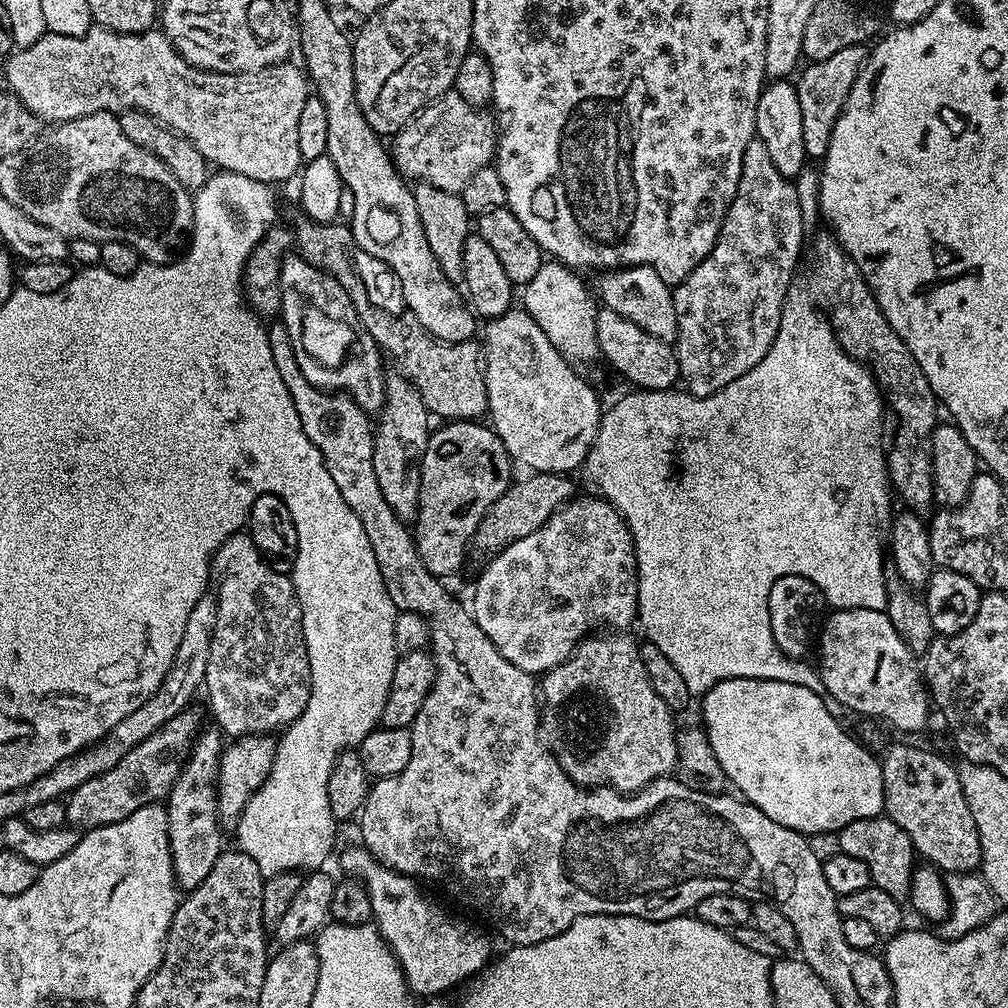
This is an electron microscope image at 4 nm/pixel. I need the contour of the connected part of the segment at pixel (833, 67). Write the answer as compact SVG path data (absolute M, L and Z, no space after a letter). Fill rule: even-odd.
M855 44L846 50L838 50L838 54L831 58L811 61L807 65L809 68L804 68L795 77L796 93L802 109L802 143L806 146L806 154L813 161L823 161L830 146L830 134L834 134L834 122L838 122L838 114L842 114L842 106L846 106L850 86L854 86L854 78L858 78L865 59L865 45Z

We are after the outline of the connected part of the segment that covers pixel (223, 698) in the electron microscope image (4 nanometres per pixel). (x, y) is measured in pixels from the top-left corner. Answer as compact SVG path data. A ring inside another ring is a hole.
M247 534L228 536L212 556L210 580L214 588L216 584L214 595L218 616L216 627L212 629L210 662L206 662L203 691L208 692L208 704L216 719L215 727L228 738L279 733L304 713L310 698L310 662L302 634L302 610L292 585L293 577L283 576L271 566L276 567L269 563Z

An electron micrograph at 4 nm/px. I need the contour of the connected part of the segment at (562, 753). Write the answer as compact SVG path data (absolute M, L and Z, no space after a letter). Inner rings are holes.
M592 634L580 641L575 652L563 660L558 666L554 666L546 673L543 673L542 679L538 684L538 696L542 701L540 710L540 731L542 739L549 752L555 756L556 761L560 763L560 769L568 775L575 784L581 786L611 786L617 792L631 794L639 792L650 782L659 780L660 777L669 775L676 768L676 733L678 724L675 724L674 713L671 708L654 694L654 686L646 678L646 666L642 666L642 658L638 651L637 641L632 641L628 634Z

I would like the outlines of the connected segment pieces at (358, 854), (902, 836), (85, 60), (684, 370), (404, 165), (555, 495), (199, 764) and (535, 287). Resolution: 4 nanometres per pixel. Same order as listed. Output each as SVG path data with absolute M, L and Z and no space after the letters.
M355 847L341 854L340 868L345 877L359 880L368 889L374 926L396 955L409 993L420 998L436 998L484 971L493 955L492 944L474 925L439 908L413 877L403 876L378 862L367 848Z
M871 816L858 818L858 822L850 822L850 826L840 829L841 852L850 854L850 858L858 858L870 870L870 878L875 888L886 890L890 898L901 902L912 895L912 875L918 866L916 847L910 842L910 834L898 826L887 816Z
M94 26L85 36L67 36L66 34L54 34L47 31L34 46L13 51L12 55L7 57L4 68L4 76L8 79L7 87L11 89L14 95L29 108L32 113L39 116L44 122L59 122L61 120L73 120L82 118L86 114L98 114L99 112L110 112L119 114L121 112L145 112L150 114L159 124L164 124L172 129L179 136L184 136L202 154L202 158L208 160L209 165L225 172L234 174L246 174L246 178L261 180L262 183L272 186L275 180L288 180L301 171L302 161L300 151L298 150L298 118L302 111L302 106L306 103L306 98L310 95L310 81L306 75L305 69L299 63L285 62L283 64L272 64L262 70L253 72L234 72L223 70L224 72L207 72L204 68L195 68L188 60L180 57L177 45L163 31L149 30L147 32L112 32L108 28Z
M753 138L750 146L746 146L746 154L742 158L742 178L738 182L738 190L734 194L734 202L730 202L730 206L724 211L724 221L720 227L718 238L712 247L712 252L706 254L706 258L702 263L684 281L672 288L674 314L678 318L678 330L674 341L676 361L678 362L678 370L680 371L680 380L683 387L691 395L709 396L714 394L718 390L722 390L730 382L742 378L742 374L746 374L746 370L758 366L758 362L762 362L762 358L766 358L766 350L770 350L770 346L778 334L778 326L784 309L784 300L788 297L789 291L793 287L792 275L796 272L796 259L799 258L800 251L803 248L805 251L806 248L804 232L806 232L806 226L802 222L802 206L798 206L798 190L795 183L789 177L778 174L778 169L774 166L774 162L770 158L769 152L766 151L764 143Z
M454 90L425 106L390 144L392 162L408 182L433 184L447 192L460 193L474 170L489 167L496 154L498 120L491 111L476 108Z
M546 472L531 473L529 477L515 481L498 498L479 523L478 530L472 539L474 548L487 554L495 554L518 538L524 538L540 529L549 520L550 514L575 497L574 484L569 475L563 473Z
M204 730L197 735L192 753L166 797L172 865L177 885L184 890L202 886L202 881L208 877L210 870L214 870L214 862L218 862L226 848L220 837L220 812L216 809L216 775L220 769L222 736L219 731L211 731Z
M546 262L540 267L538 274L534 274L534 278L530 278L530 282L522 288L524 311L530 313L538 326L542 326L546 338L550 338L552 345L569 362L597 359L600 350L596 337L598 304L593 293L591 296L587 286L576 276L579 275L565 264Z

